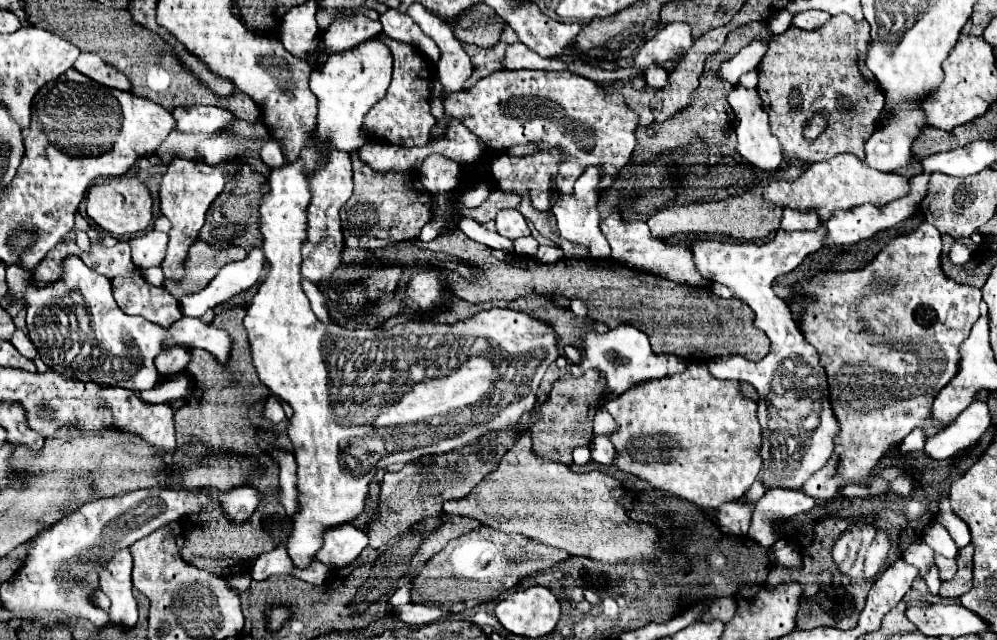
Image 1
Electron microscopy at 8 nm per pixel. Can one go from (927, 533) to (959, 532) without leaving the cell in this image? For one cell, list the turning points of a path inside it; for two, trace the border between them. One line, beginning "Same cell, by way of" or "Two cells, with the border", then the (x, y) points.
Two cells, with the border (935, 517), (937, 521), (943, 524), (943, 527), (946, 527), (946, 530), (948, 530), (952, 540), (954, 540), (959, 549)

